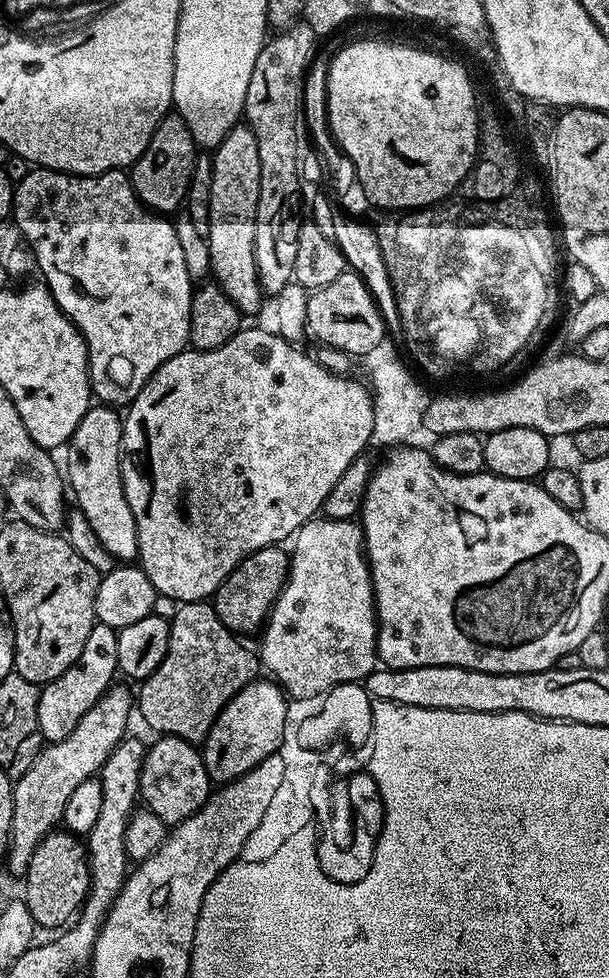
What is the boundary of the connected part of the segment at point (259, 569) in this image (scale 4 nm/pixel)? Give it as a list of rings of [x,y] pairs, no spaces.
[[[283,547],[259,548],[240,561],[240,565],[220,583],[214,597],[214,607],[218,618],[231,632],[245,634],[263,629],[264,621],[272,611],[272,603],[288,581],[288,562],[290,559]]]

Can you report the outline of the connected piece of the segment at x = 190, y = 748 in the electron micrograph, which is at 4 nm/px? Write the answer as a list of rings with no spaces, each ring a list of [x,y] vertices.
[[[161,735],[153,744],[147,745],[144,765],[140,768],[139,799],[162,822],[169,826],[181,824],[190,818],[210,798],[210,781],[204,765],[204,757],[197,745],[177,736]]]

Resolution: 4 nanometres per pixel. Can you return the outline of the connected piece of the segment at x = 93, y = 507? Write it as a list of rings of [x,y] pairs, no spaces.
[[[92,406],[88,413],[78,422],[72,439],[67,445],[68,472],[66,468],[66,484],[76,495],[75,507],[86,514],[86,522],[98,534],[98,542],[118,562],[132,562],[137,559],[138,530],[134,522],[134,514],[130,510],[130,502],[124,497],[124,483],[120,473],[120,443],[122,442],[122,416],[112,406]]]

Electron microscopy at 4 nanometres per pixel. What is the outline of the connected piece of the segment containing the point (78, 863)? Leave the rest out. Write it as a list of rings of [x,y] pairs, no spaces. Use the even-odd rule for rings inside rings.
[[[53,830],[38,842],[38,850],[34,850],[28,870],[22,877],[22,899],[41,929],[59,929],[67,925],[84,907],[84,900],[92,887],[88,857],[85,841],[67,830]]]

